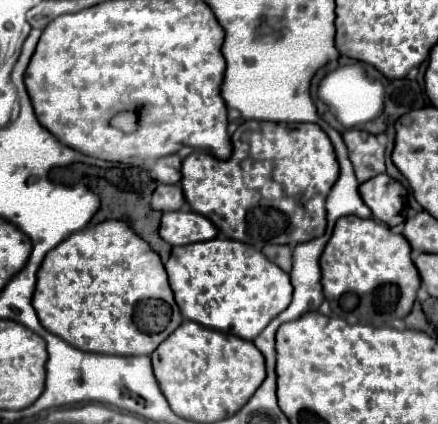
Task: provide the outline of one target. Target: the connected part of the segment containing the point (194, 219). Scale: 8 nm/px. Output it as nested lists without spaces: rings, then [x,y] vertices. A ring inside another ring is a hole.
[[[194,211],[164,213],[160,223],[160,237],[170,245],[190,245],[198,241],[210,241],[218,229],[214,223]]]

